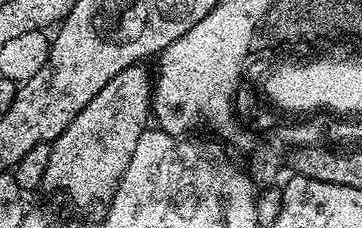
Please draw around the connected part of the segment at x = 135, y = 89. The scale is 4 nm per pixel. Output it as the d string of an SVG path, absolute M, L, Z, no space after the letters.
M143 64L118 71L114 79L78 111L78 115L51 142L43 188L61 189L76 205L100 205L112 200L138 139L150 125L153 82Z

